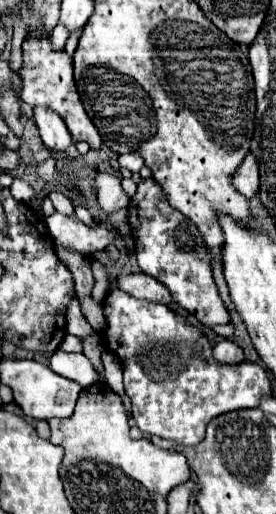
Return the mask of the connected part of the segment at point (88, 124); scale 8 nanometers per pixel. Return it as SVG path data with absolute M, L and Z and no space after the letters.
M30 38L28 42L22 44L24 56L26 56L26 72L20 72L20 78L24 82L22 94L20 98L30 104L30 106L48 106L52 108L56 114L60 114L60 118L66 122L74 142L88 142L92 150L102 146L102 138L96 130L96 126L92 126L92 120L88 118L76 86L74 86L74 76L72 76L72 58L66 56L66 52L52 52L48 38Z

